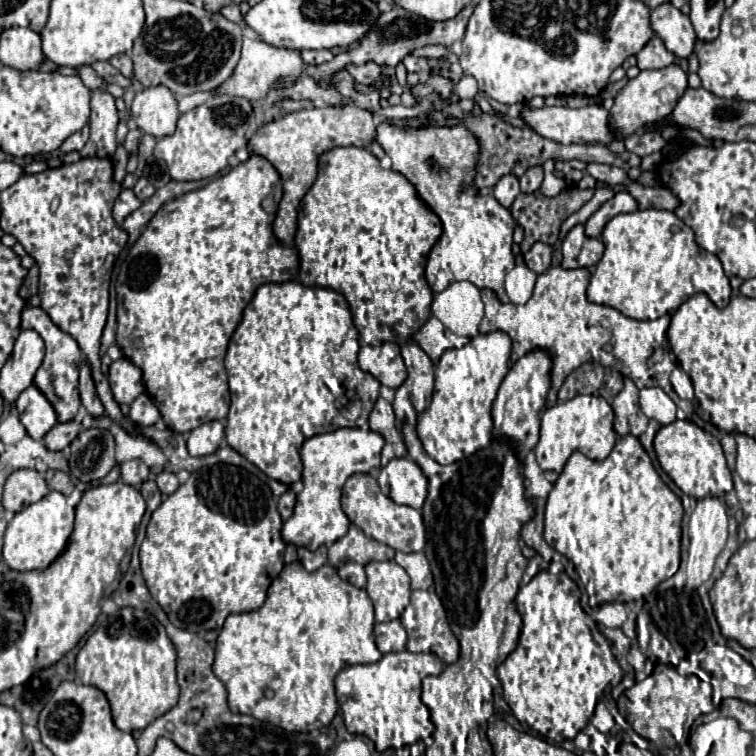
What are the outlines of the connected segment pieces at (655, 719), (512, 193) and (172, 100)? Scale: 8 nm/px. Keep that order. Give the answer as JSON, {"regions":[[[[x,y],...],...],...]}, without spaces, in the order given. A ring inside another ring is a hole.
{"regions":[[[[658,664],[650,676],[627,689],[617,700],[617,707],[642,738],[666,748],[682,746],[688,740],[694,720],[715,708],[710,683],[696,676],[680,676],[670,664]]],[[[512,174],[500,178],[498,184],[494,186],[494,198],[496,198],[504,208],[510,208],[510,206],[512,206],[512,200],[516,200],[518,194],[520,194],[520,186],[518,186],[518,180],[516,180]]],[[[154,86],[136,94],[130,116],[142,132],[164,138],[176,130],[180,112],[176,96],[166,86]]]]}

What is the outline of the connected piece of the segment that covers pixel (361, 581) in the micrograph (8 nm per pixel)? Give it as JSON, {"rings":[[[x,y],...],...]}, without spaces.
{"rings":[[[346,562],[338,568],[338,574],[342,580],[358,586],[358,588],[364,588],[366,584],[366,574],[364,574],[364,566],[362,564],[356,564],[356,562]]]}

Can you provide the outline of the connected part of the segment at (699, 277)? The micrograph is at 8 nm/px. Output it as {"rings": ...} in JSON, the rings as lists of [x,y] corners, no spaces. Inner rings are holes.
{"rings":[[[650,208],[650,210],[618,214],[604,226],[600,238],[602,238],[606,250],[592,272],[592,280],[590,280],[590,286],[586,292],[588,300],[594,304],[604,304],[604,306],[616,308],[618,312],[622,312],[624,316],[634,318],[634,320],[656,320],[656,318],[680,308],[680,304],[684,304],[684,300],[688,300],[690,296],[694,296],[698,292],[708,294],[708,298],[718,308],[724,308],[730,300],[732,290],[730,290],[728,278],[724,276],[720,258],[702,250],[694,242],[692,230],[680,218],[676,218],[674,212]]]}

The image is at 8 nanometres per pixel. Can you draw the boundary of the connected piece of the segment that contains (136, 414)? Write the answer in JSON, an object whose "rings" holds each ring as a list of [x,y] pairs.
{"rings":[[[146,392],[130,404],[130,420],[138,426],[152,426],[160,420],[160,412]]]}

